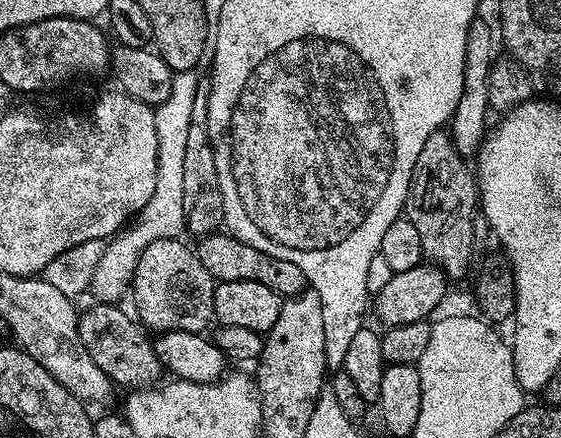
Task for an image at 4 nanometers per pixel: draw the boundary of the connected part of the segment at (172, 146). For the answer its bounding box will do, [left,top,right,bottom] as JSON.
[91,72,196,303]

